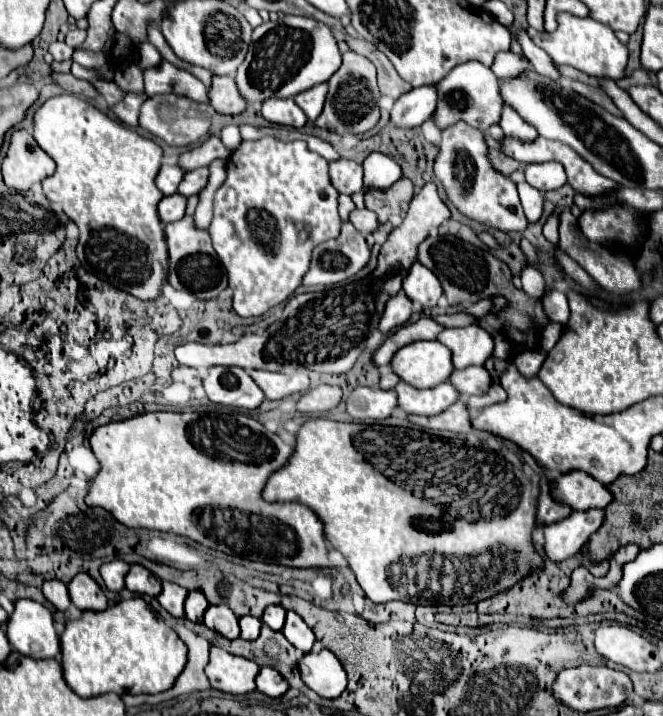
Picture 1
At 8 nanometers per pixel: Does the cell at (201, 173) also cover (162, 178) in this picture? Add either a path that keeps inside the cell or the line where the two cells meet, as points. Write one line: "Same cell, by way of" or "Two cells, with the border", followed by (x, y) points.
Two cells, with the border (177, 193), (179, 184), (181, 183), (181, 180), (183, 180), (184, 175), (186, 173)

